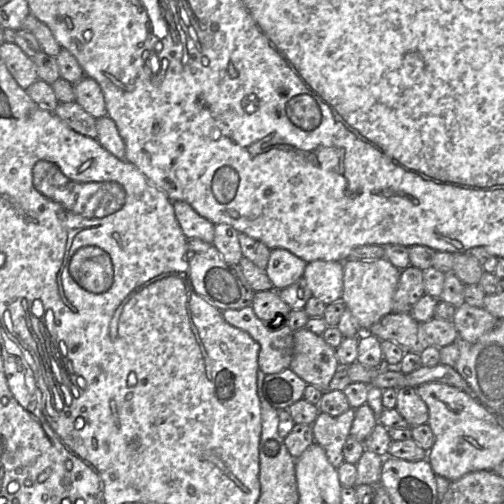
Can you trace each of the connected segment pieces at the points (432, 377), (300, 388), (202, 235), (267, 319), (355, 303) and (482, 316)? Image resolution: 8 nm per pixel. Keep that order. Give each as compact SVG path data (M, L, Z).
M441 363L434 367L421 366L404 377L404 387L417 388L428 382L448 384L464 391L468 395L474 396L472 389L457 370Z
M287 368L265 376L263 395L274 408L283 410L303 398L307 385L290 368Z
M173 201L173 209L178 224L187 239L198 238L213 244L213 223L198 214L184 201Z
M278 290L256 292L251 307L256 316L271 328L286 325L288 314L292 310L279 296Z
M387 258L347 259L343 262L344 302L356 319L360 332L367 333L370 327L384 316L393 312L393 297L396 292L401 270Z
M464 303L456 308L453 318L458 331L458 338L474 343L486 333L493 330L499 319L484 308L477 308Z

